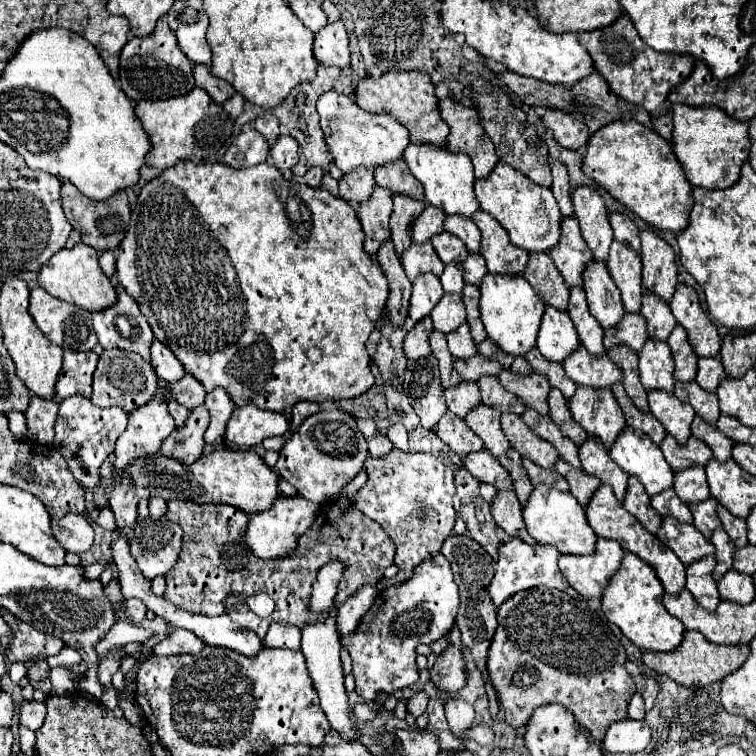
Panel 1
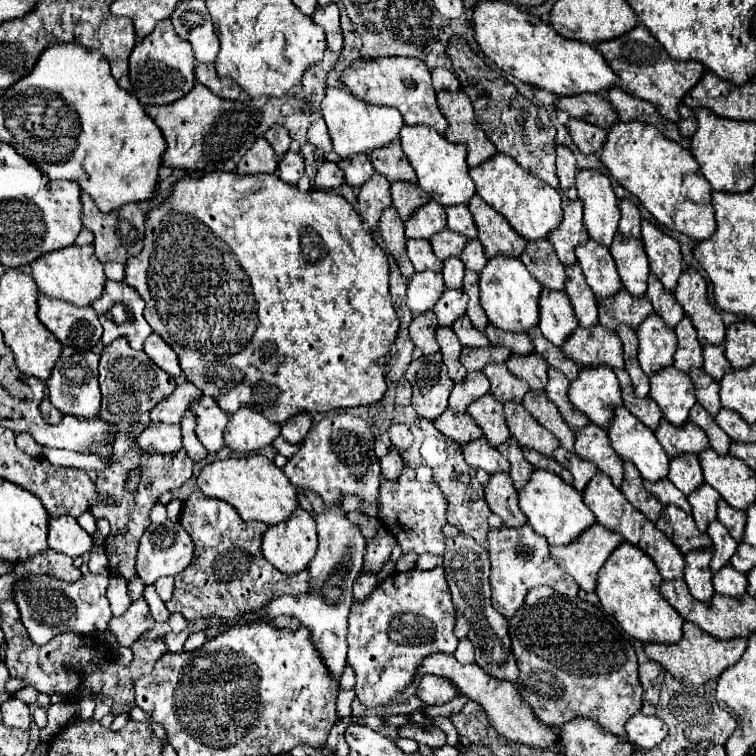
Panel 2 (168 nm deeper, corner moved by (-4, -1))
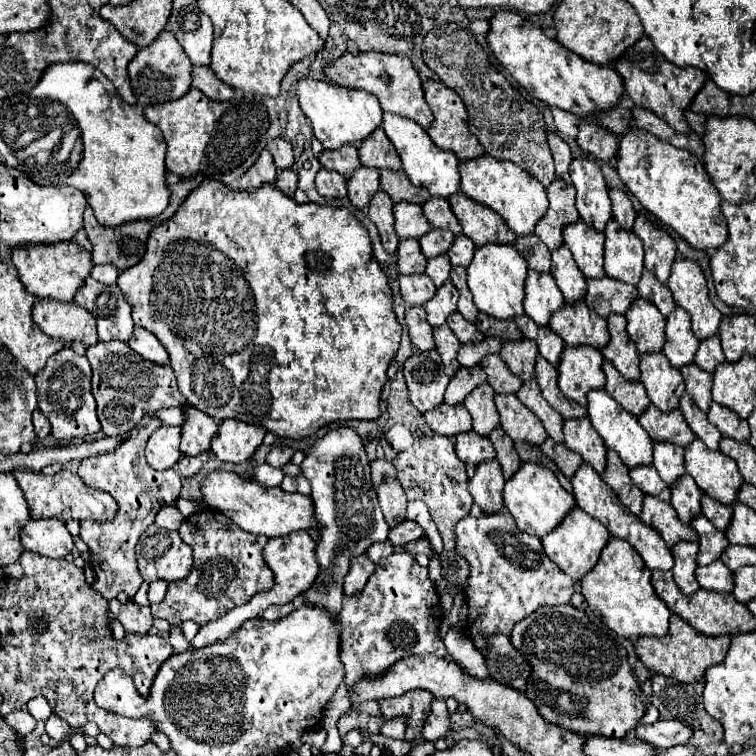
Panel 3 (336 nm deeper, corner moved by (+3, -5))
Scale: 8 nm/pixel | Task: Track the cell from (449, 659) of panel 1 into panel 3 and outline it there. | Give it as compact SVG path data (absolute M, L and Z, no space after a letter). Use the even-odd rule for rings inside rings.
M415 689L401 697L381 699L379 705L381 705L381 713L387 719L393 719L397 715L405 715L409 719L405 741L413 741L413 739L421 737L423 723L429 717L431 701L433 701L433 697L429 697L429 693L421 693L421 689Z

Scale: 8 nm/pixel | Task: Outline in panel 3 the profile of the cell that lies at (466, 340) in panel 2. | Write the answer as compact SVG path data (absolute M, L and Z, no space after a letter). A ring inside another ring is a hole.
M457 311L447 319L447 325L451 327L451 331L455 333L455 337L461 341L461 343L477 343L481 341L481 333L477 331L477 327L469 321L465 321Z

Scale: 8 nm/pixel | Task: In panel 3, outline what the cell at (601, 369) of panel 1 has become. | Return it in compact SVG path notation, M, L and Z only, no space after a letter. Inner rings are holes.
M579 301L577 305L565 303L563 309L553 313L549 329L553 329L553 333L557 333L567 347L589 345L601 351L609 343L607 321L595 315L585 301Z

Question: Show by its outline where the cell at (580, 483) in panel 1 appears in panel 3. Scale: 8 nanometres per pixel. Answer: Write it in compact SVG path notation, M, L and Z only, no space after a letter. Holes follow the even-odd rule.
M551 437L541 445L541 451L561 469L561 473L565 473L565 477L573 477L573 473L581 467L583 459L581 455L573 453L571 449L567 449L563 443L555 443Z

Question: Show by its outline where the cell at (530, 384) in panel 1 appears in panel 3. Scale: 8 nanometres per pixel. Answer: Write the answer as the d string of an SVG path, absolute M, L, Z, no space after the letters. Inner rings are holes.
M529 339L523 341L505 341L501 349L501 359L509 367L513 375L517 375L521 381L529 381L535 377L535 359L539 355L537 345Z

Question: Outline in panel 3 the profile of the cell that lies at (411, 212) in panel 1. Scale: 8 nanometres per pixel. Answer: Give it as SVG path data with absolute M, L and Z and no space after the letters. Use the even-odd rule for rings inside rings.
M381 171L381 189L389 193L393 203L409 201L423 205L431 197L429 191L413 187L413 183L405 177L403 171Z

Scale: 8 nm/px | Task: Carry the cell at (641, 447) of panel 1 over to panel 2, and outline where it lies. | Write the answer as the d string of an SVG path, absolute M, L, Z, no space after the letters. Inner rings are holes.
M622 405L616 407L616 411L614 411L614 415L612 415L612 423L608 425L606 431L608 431L608 437L610 437L610 443L612 443L614 451L616 451L622 459L632 461L632 463L638 467L642 479L660 481L660 479L664 479L664 477L668 475L668 463L670 463L670 459L668 459L668 455L664 453L662 445L658 443L654 431L648 429L640 419L636 419L626 407L622 407Z

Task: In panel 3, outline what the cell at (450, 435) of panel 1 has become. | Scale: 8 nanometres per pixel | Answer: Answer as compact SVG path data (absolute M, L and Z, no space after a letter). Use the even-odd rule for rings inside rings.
M439 405L439 409L431 409L429 413L423 413L427 425L445 437L455 437L459 433L471 431L471 415L463 405Z

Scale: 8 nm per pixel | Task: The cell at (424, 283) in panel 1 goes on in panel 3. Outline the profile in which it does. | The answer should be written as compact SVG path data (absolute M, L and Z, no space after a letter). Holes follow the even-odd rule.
M399 275L399 287L401 295L407 307L425 305L433 299L433 293L437 291L429 275Z

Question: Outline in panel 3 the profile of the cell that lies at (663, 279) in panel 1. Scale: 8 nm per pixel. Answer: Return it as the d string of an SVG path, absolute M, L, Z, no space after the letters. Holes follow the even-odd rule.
M643 215L635 219L633 233L637 233L637 237L641 237L645 245L645 269L649 269L661 283L667 283L671 275L671 265L677 257L677 247L671 235L657 229Z

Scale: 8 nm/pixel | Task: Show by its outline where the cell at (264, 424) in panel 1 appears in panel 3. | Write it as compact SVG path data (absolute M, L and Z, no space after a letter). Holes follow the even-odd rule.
M225 419L211 441L211 451L219 461L243 463L263 443L263 437L265 429L261 425Z

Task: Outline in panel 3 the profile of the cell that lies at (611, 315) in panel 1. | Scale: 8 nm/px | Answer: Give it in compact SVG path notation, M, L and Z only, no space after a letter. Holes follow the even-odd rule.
M583 221L565 227L565 245L571 249L585 279L601 279L603 271L603 233L597 233Z

